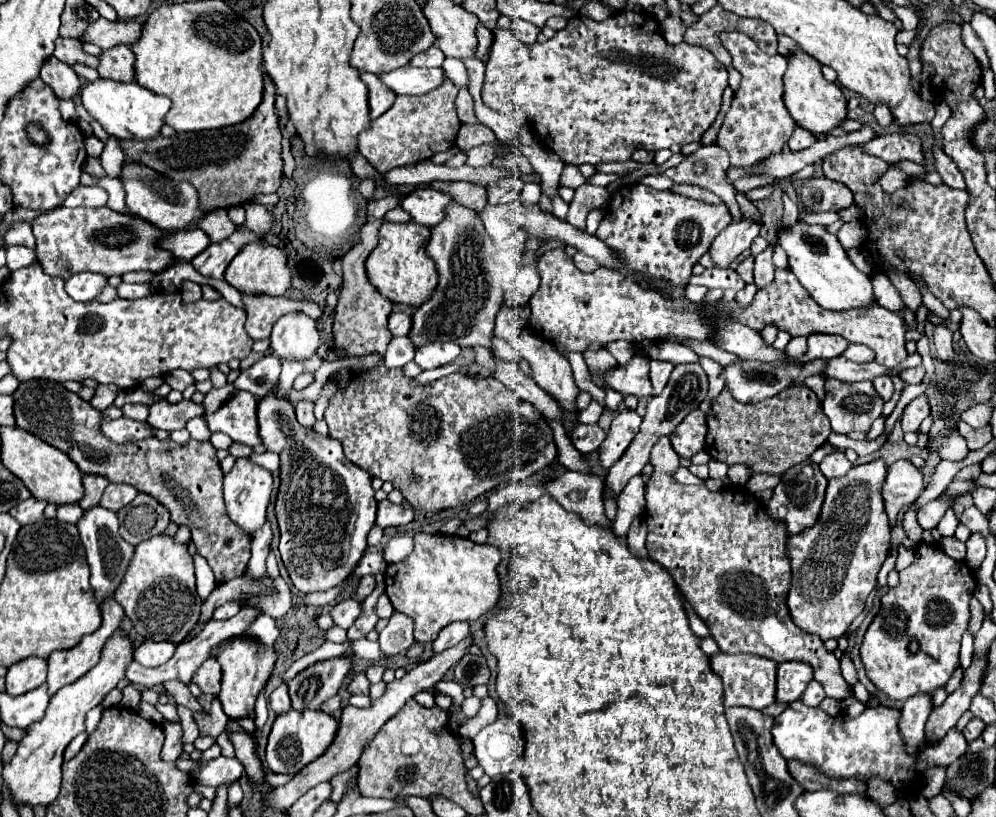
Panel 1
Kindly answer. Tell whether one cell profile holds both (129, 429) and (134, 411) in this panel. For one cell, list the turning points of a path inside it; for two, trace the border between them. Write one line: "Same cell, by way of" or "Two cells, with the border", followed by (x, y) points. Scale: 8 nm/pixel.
Two cells, with the border (123, 416), (131, 418), (131, 420), (138, 420), (143, 422), (147, 421)

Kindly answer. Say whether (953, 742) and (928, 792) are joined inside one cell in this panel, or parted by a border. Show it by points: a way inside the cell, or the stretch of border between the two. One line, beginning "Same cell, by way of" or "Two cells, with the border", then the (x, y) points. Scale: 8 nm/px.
Two cells, with the border (923, 774), (932, 767), (945, 767)

